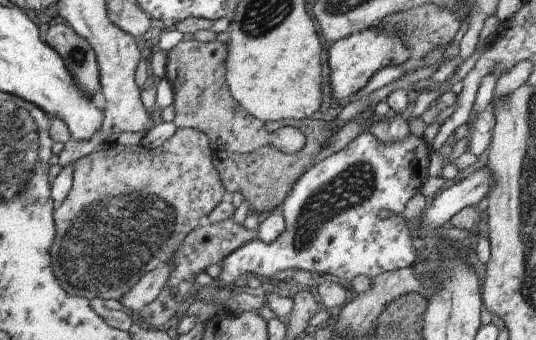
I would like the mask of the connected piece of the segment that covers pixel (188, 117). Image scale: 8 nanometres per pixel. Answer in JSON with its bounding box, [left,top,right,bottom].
[166,40,309,154]

